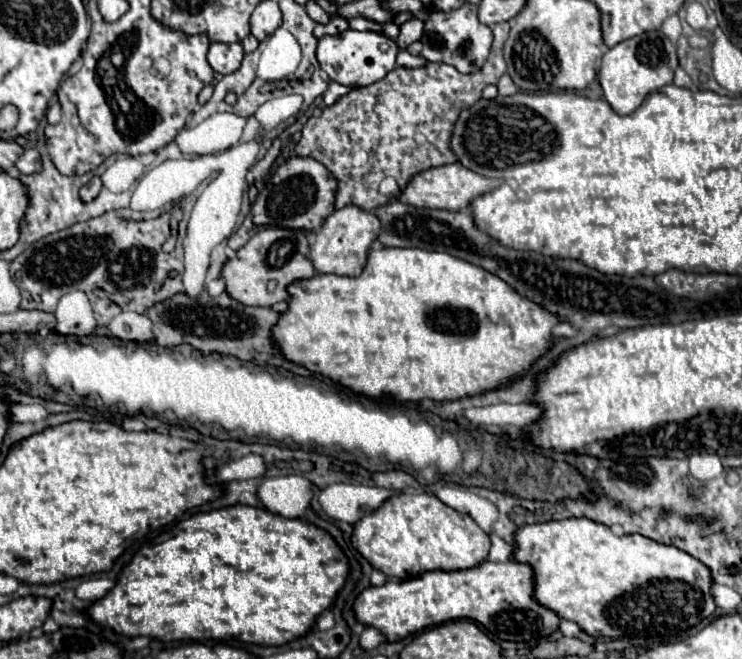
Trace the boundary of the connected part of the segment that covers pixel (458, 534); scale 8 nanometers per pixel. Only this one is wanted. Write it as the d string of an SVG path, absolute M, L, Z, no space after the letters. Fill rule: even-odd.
M396 493L382 503L374 513L354 523L354 549L388 579L402 581L422 575L424 571L456 571L470 569L482 563L490 549L490 537L476 521L428 493Z

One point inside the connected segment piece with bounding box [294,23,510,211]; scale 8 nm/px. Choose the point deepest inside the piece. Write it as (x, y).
(400, 125)

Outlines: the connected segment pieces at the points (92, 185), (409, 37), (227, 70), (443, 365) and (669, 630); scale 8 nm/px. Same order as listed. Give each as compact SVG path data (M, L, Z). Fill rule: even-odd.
M92 177L90 183L86 183L86 185L80 189L80 199L88 203L88 201L92 201L92 199L100 193L100 189L102 189L102 181L100 181L100 177Z
M410 19L404 25L400 25L400 35L398 35L398 47L406 49L410 43L418 41L422 37L424 31L424 23L420 19Z
M212 43L208 51L208 63L220 75L234 73L240 67L242 57L244 51L240 43Z
M382 247L382 249L370 249L368 251L368 261L358 277L348 277L348 275L314 275L310 279L300 279L294 281L288 291L288 309L280 313L278 323L274 325L274 345L278 351L296 365L306 367L312 373L322 373L324 377L330 377L332 381L338 381L346 389L354 393L362 393L368 397L380 397L380 393L394 397L396 401L422 401L422 399L432 399L432 401L452 401L452 399L462 399L466 395L476 395L494 387L500 387L508 383L514 375L522 375L528 371L534 363L536 357L544 355L552 341L554 335L550 329L560 323L560 319L536 303L520 297L512 287L508 287L502 279L496 275L484 271L482 267L476 267L472 263L466 263L462 259L456 259L448 253L436 253L436 251L424 251L424 249L402 249L402 247Z
M562 519L562 521L550 521L550 523L534 523L534 525L524 525L520 529L514 531L514 551L512 551L514 559L518 563L526 563L532 567L534 571L534 601L542 603L542 607L550 607L550 611L554 611L558 617L574 621L580 625L582 631L586 631L590 637L598 639L598 637L650 637L650 639L674 639L680 633L696 627L702 619L706 619L708 615L712 615L716 611L716 603L712 599L710 593L710 569L694 559L692 555L688 555L686 551L674 547L674 545L664 545L658 543L654 539L646 539L644 535L614 535L610 531L610 527L602 525L602 523L594 523L590 519Z

